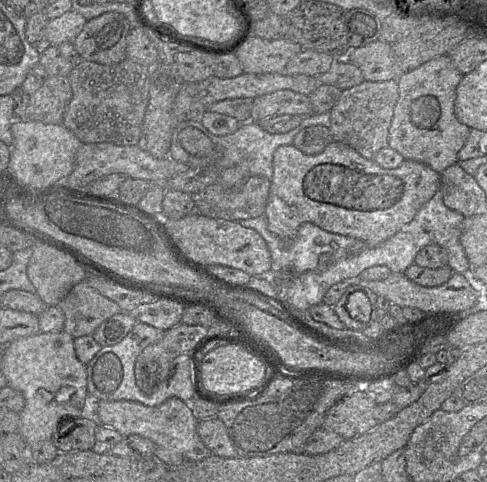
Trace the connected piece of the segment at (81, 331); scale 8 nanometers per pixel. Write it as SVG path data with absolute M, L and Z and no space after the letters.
M85 281L76 284L57 306L65 315L63 331L73 338L92 335L104 321L121 312L117 303L101 295Z

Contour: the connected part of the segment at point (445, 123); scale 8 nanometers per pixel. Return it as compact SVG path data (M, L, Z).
M448 55L435 57L411 71L401 73L397 78L398 99L389 128L388 147L397 151L405 160L425 164L437 173L455 164L457 154L470 132L466 125L458 121L454 113L456 89L462 76Z

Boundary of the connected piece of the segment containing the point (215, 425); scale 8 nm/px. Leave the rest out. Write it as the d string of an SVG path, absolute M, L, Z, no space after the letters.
M217 417L197 421L196 432L211 455L224 458L237 457L228 431Z

